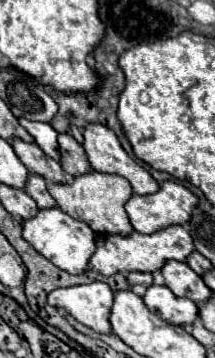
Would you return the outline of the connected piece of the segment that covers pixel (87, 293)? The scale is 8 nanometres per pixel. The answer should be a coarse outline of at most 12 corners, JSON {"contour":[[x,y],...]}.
{"contour":[[103,281],[59,287],[49,305],[111,333],[113,291]]}

